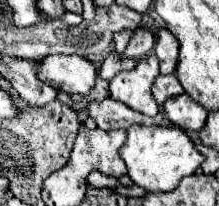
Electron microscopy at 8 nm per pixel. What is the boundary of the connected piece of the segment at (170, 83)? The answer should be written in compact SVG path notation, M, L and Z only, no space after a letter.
M169 74L169 76L157 76L155 84L153 84L153 96L157 100L157 104L161 106L169 96L177 96L177 94L183 94L185 90L181 88L179 80L175 74Z

